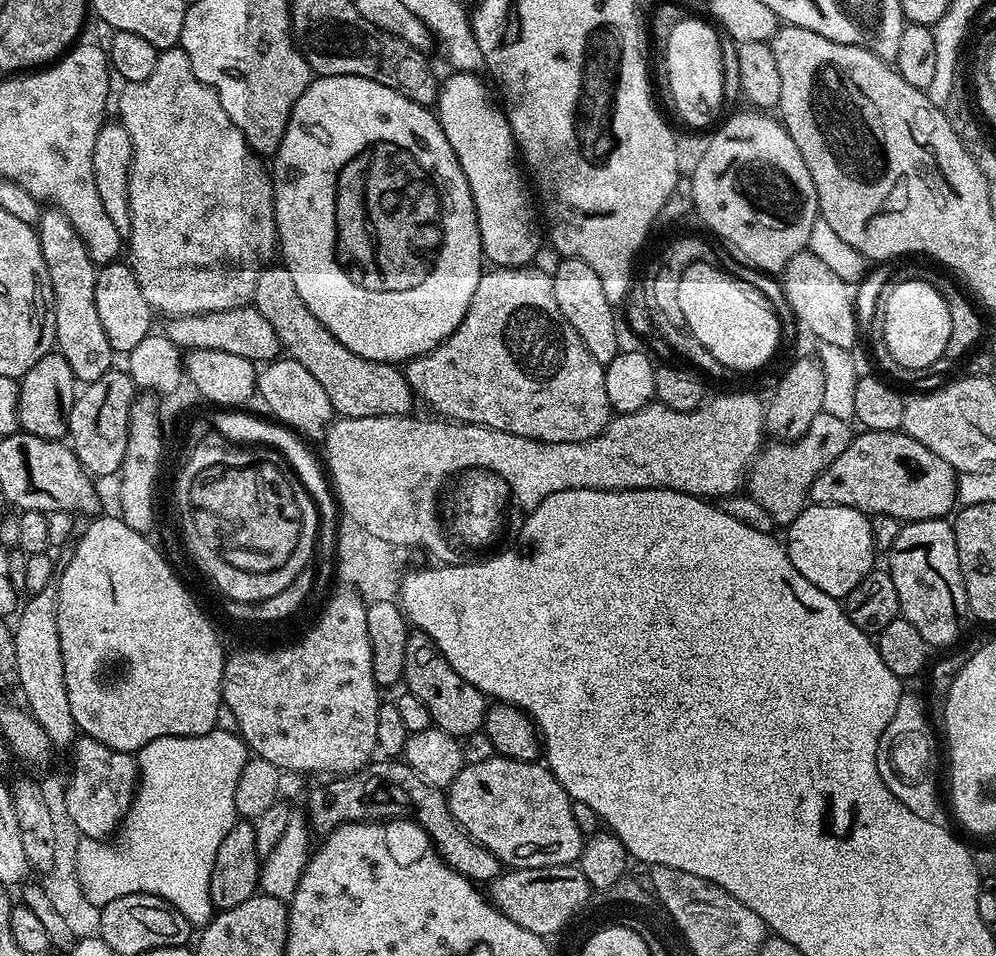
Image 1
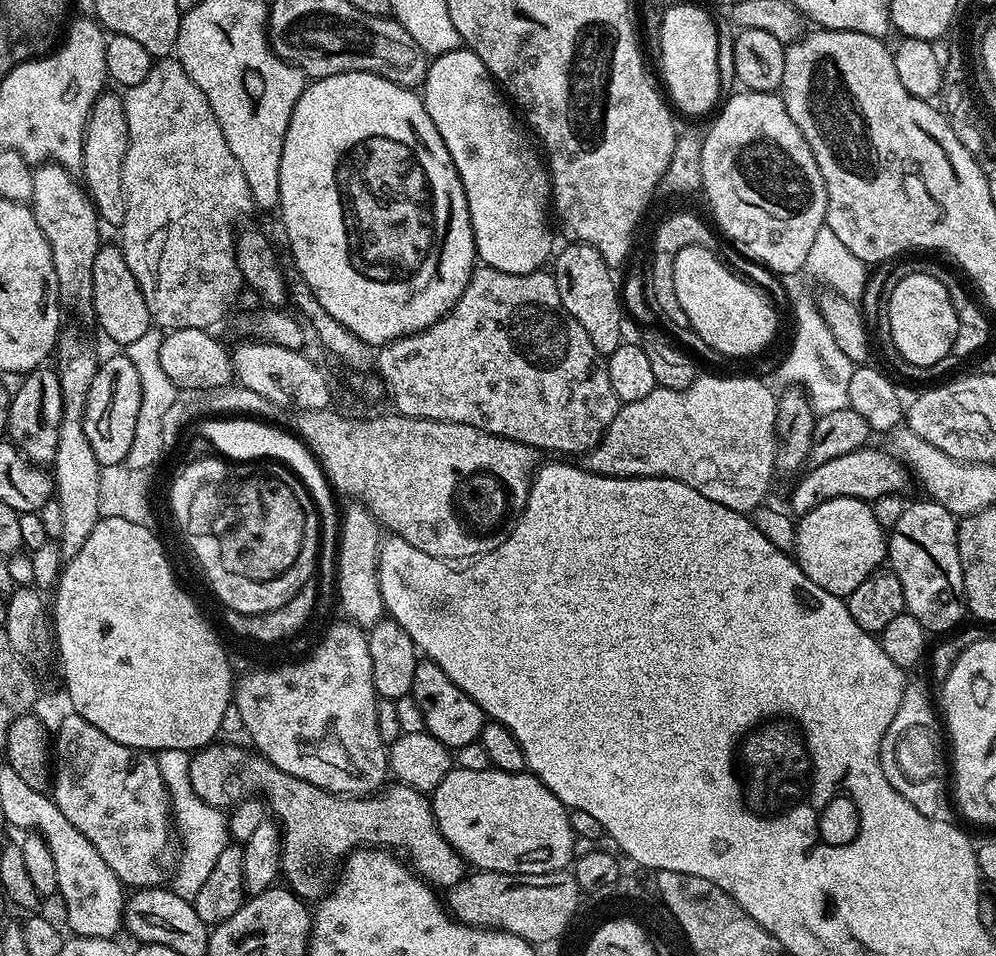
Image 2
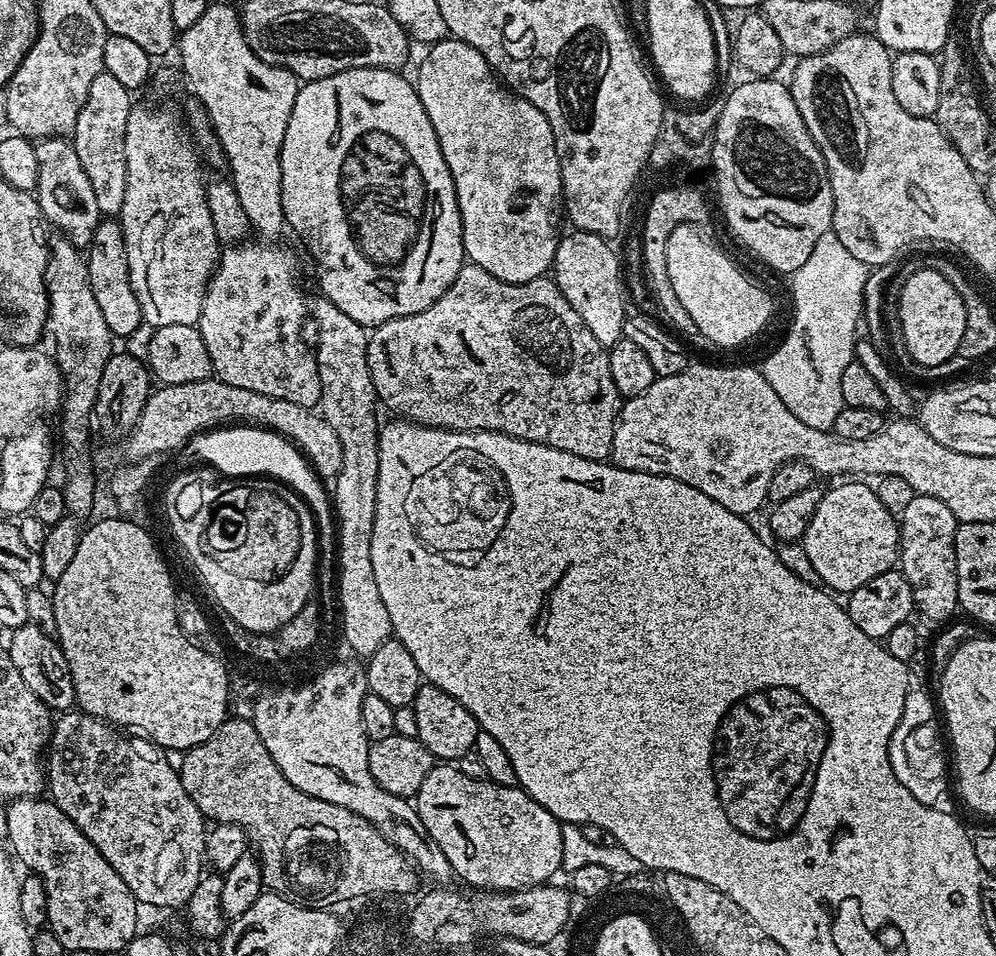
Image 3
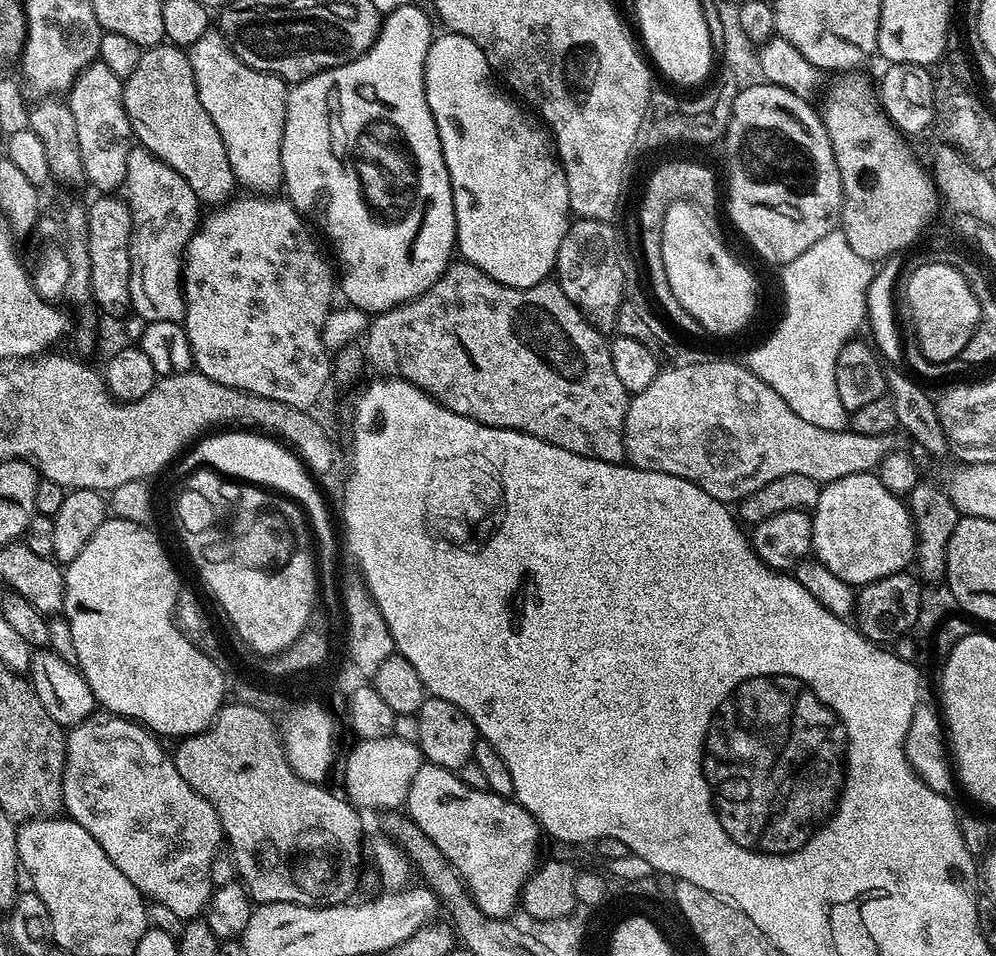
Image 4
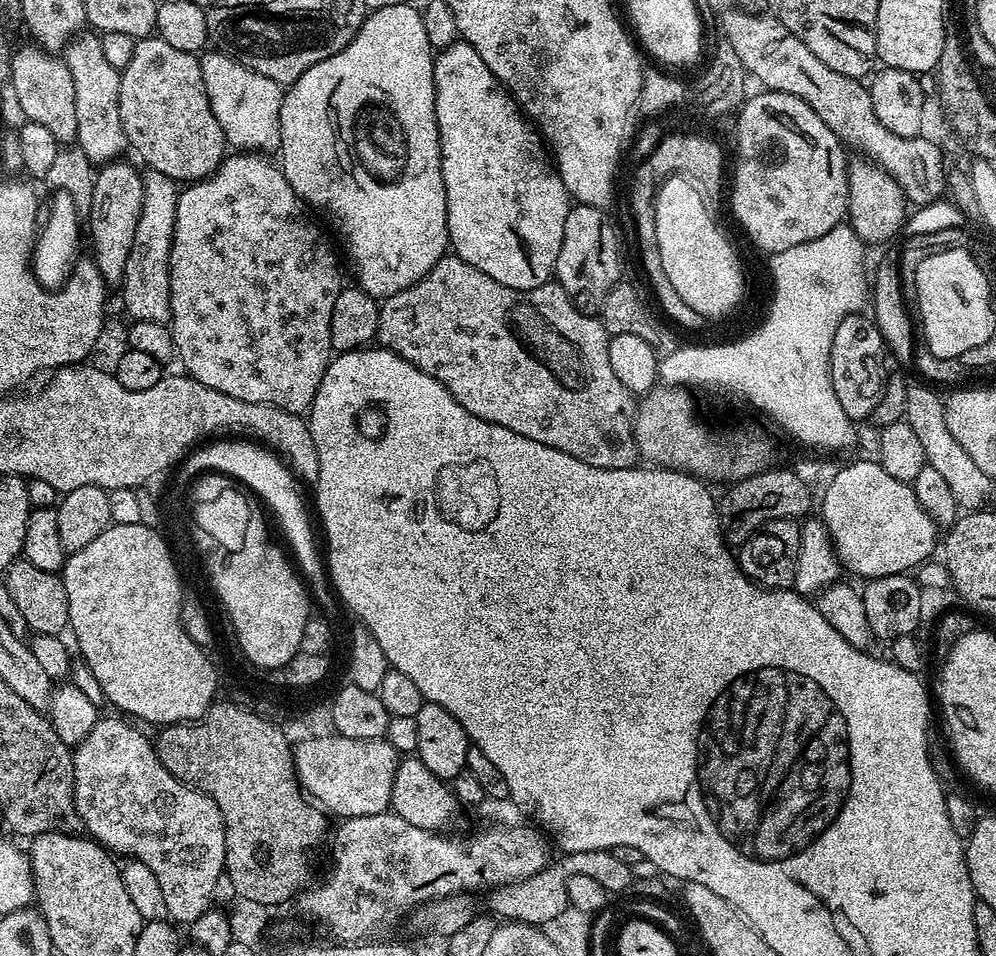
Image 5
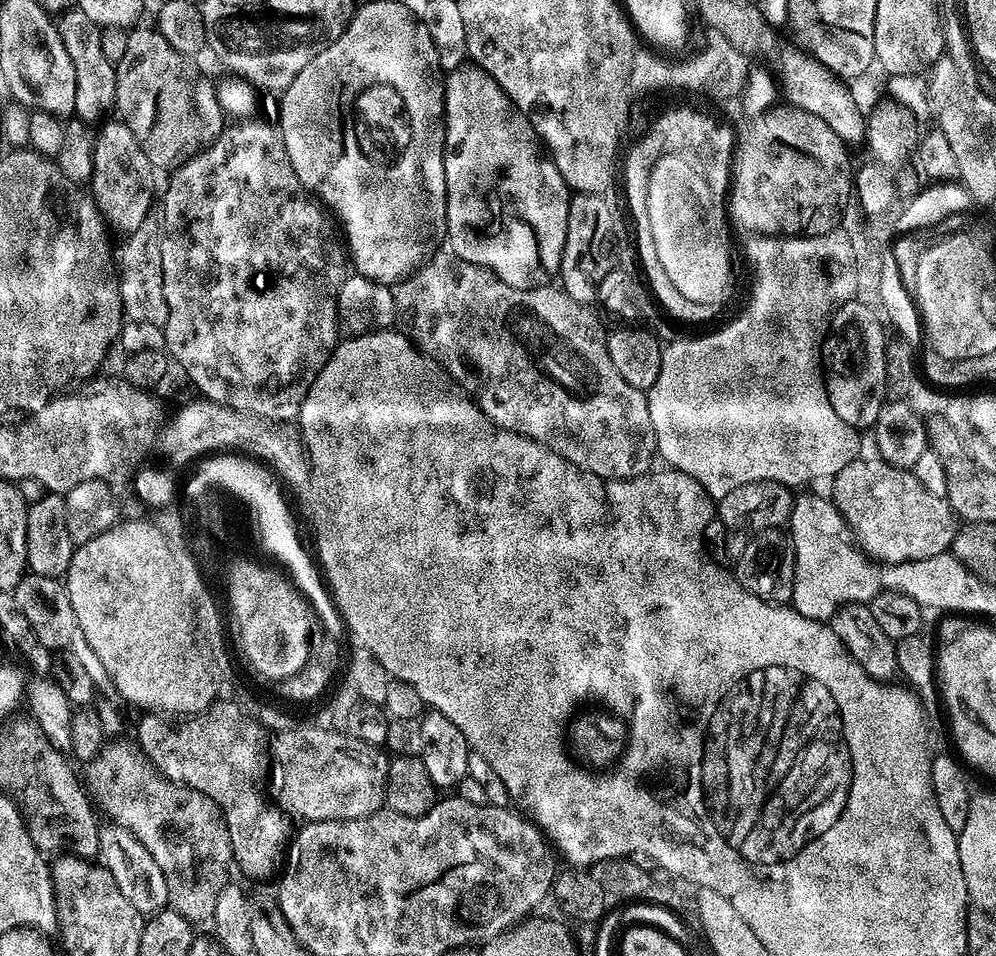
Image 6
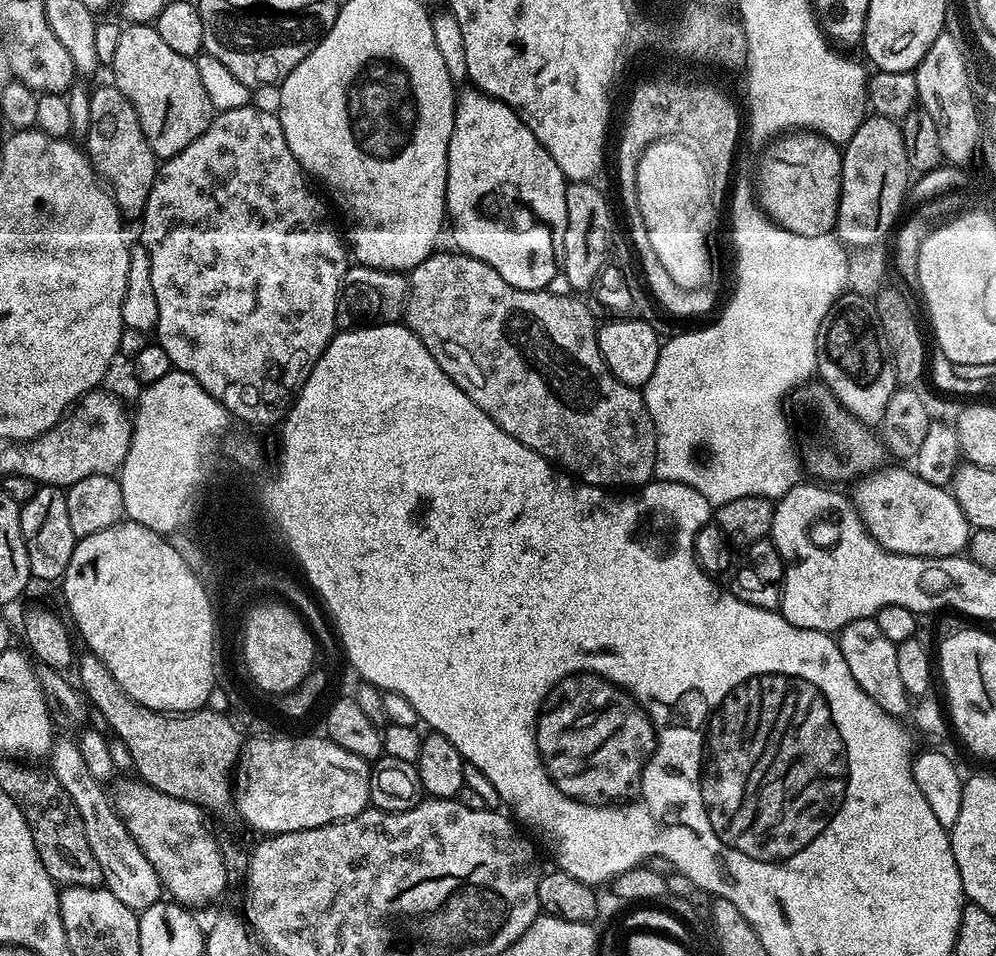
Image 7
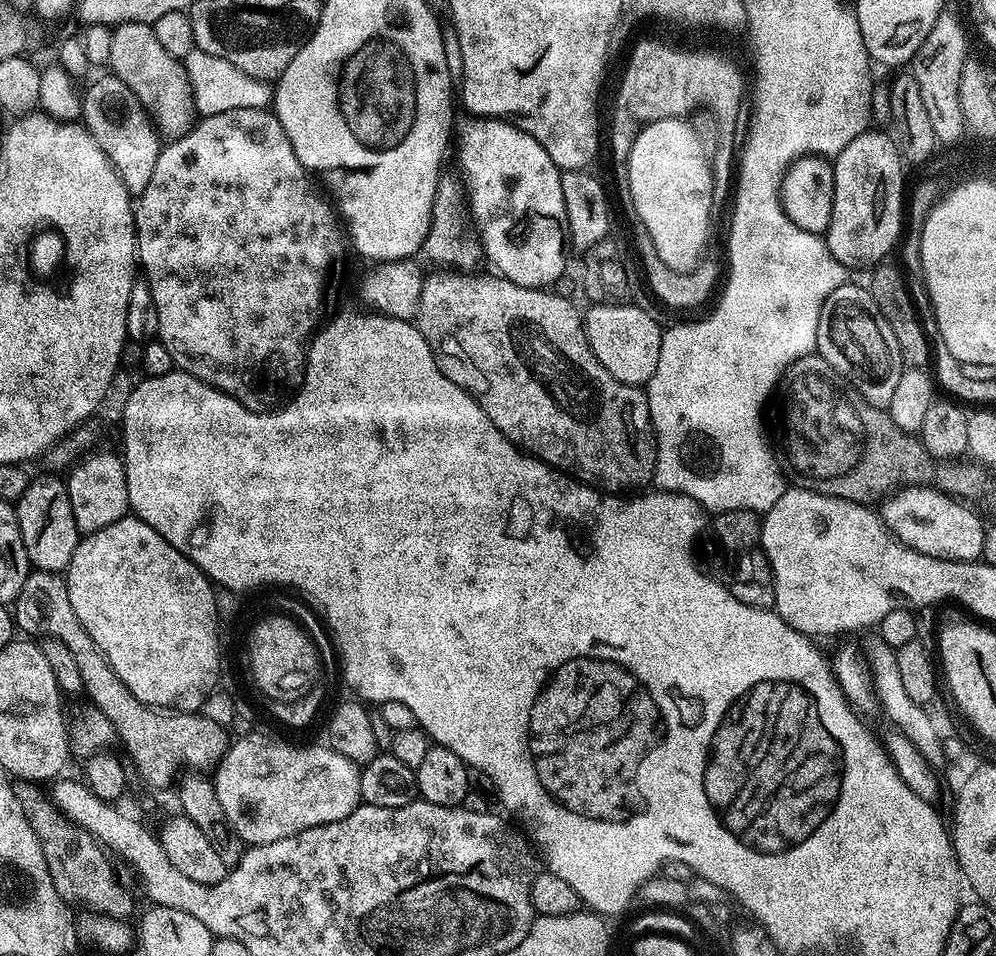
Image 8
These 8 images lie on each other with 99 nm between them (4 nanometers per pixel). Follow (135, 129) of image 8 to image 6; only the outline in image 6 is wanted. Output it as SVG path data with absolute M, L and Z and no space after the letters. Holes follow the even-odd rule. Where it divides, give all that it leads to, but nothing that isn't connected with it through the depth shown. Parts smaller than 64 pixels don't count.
M119 118L106 120L99 125L101 128L95 133L90 195L104 215L109 229L116 231L117 228L120 234L127 234L138 230L138 226L142 226L142 222L150 218L151 212L148 211L151 208L153 211L154 201L158 196L158 172L152 167L150 158L146 158L138 138L134 138L134 134L130 132L130 126Z

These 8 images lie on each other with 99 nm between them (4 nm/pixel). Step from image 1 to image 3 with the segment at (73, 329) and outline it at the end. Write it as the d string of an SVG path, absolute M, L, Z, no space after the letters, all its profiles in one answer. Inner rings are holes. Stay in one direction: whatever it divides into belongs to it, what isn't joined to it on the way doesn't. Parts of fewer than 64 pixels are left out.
M50 136L46 140L35 141L35 146L38 154L38 182L34 195L40 204L40 215L51 227L53 224L57 228L55 231L59 235L68 237L71 244L88 245L102 217L98 201L94 198L94 189L90 186L90 178L86 178L86 170L82 170L82 161L71 139Z

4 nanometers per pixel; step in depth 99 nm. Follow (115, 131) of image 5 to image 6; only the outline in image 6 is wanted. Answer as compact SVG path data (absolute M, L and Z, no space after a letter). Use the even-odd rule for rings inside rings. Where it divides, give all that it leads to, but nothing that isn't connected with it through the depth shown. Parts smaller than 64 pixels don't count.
M79 6L61 11L55 26L62 38L62 46L66 46L66 54L70 54L70 62L74 62L75 115L89 122L99 121L100 114L107 107L110 108L116 99L116 65L110 62L110 58L106 58L102 50L102 29L89 16L82 14Z

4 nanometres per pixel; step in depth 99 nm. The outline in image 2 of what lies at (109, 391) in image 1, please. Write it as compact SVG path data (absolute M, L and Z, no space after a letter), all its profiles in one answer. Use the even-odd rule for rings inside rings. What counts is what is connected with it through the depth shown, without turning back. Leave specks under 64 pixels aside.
M124 354L112 356L97 367L94 382L90 382L90 394L86 398L84 429L86 439L94 450L94 458L98 458L104 468L115 468L125 463L134 440L141 395L138 371Z

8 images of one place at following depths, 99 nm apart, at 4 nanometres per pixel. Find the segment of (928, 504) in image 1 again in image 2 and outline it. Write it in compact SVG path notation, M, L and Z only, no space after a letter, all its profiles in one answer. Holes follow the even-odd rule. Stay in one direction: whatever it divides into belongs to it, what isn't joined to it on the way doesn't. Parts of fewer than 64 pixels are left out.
M865 446L850 454L842 454L842 458L830 458L830 462L812 464L795 481L797 484L792 490L791 511L797 517L802 517L810 510L814 510L814 506L830 502L830 498L858 498L871 502L883 496L899 496L907 493L908 480L910 481L908 469L883 447L872 447Z

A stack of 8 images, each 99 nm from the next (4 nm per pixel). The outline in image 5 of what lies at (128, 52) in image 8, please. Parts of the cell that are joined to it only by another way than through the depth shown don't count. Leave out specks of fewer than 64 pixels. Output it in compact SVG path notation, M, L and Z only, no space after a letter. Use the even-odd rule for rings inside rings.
M157 36L141 37L134 56L120 73L118 110L131 151L136 151L151 171L166 174L177 182L195 182L212 175L224 161L224 131L218 126L218 118L214 118L214 110L210 110L210 98L206 98L200 61L195 53L175 49Z

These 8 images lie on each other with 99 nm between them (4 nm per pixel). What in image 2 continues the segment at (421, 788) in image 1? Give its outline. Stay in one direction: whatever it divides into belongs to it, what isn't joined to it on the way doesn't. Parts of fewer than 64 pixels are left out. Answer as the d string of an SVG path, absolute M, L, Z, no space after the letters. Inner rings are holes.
M220 743L191 753L190 786L194 786L194 794L221 810L231 810L249 798L262 798L280 827L279 875L301 900L316 902L327 896L342 861L358 848L399 850L412 871L437 890L453 888L466 875L464 859L438 830L431 799L425 793L392 782L375 794L338 796L278 770L251 747Z

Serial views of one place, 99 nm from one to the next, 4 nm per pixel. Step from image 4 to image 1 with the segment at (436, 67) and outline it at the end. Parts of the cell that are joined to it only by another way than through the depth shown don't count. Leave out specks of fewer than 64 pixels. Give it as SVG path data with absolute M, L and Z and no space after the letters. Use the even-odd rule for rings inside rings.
M457 70L452 74L443 77L434 111L446 134L446 142L450 142L458 158L458 166L462 166L462 174L466 174L476 207L485 261L498 268L531 265L535 261L536 251L542 247L542 236L540 240L536 233L533 193L518 159L516 136L512 133L508 114L497 101L496 104L492 101L479 75Z

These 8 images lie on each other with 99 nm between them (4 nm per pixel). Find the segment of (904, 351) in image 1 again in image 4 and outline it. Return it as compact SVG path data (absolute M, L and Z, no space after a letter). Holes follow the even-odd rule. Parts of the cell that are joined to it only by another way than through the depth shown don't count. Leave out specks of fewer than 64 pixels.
M952 264L919 267L906 279L908 308L920 343L923 359L929 364L948 364L959 357L960 351L980 320L980 304L966 278Z

